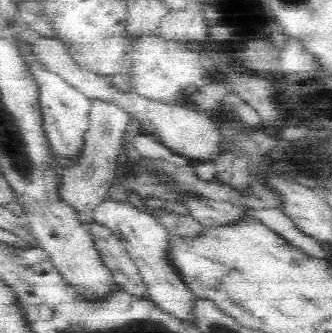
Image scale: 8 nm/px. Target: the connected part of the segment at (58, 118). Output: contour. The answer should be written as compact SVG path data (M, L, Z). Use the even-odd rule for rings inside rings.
M28 58L28 64L40 85L40 105L43 108L44 129L52 151L63 162L78 160L85 145L85 136L89 127L88 113L92 100L68 85L62 78L46 72L35 59Z

